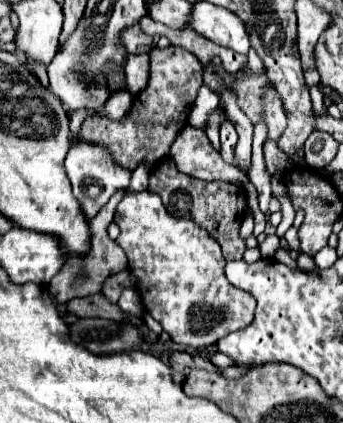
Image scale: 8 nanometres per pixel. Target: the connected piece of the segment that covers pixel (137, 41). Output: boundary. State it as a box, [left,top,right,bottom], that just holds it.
[122,26,154,54]

